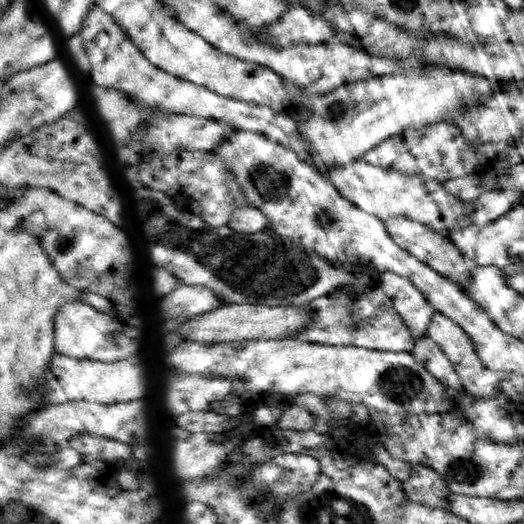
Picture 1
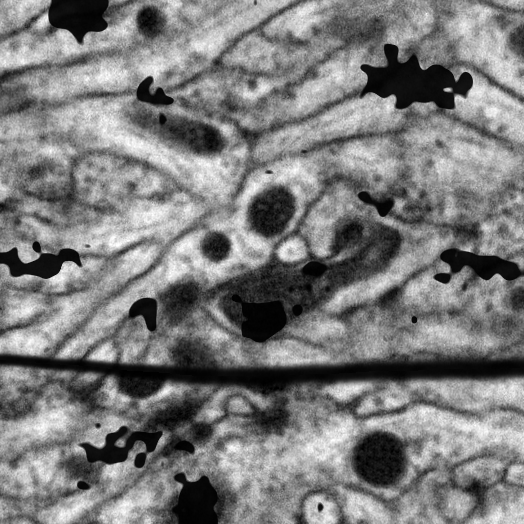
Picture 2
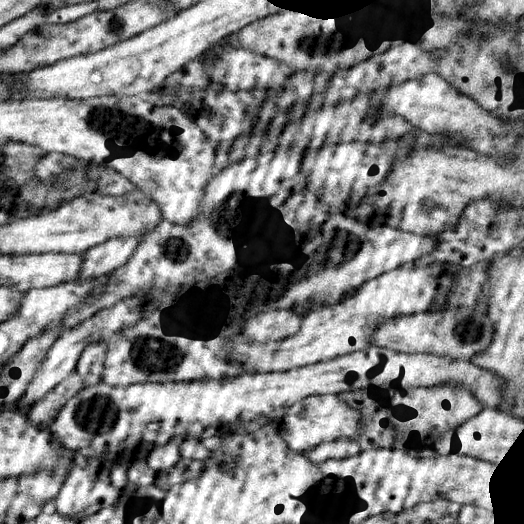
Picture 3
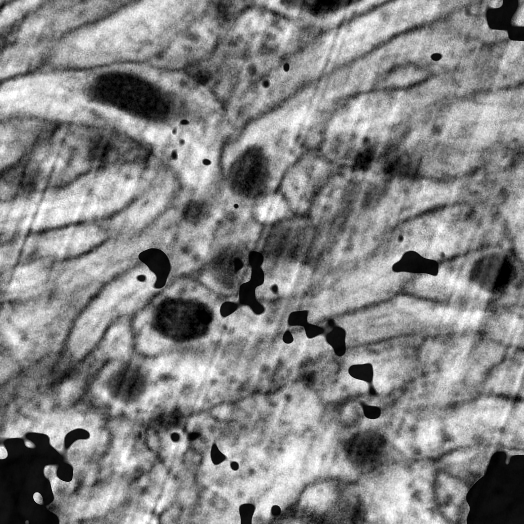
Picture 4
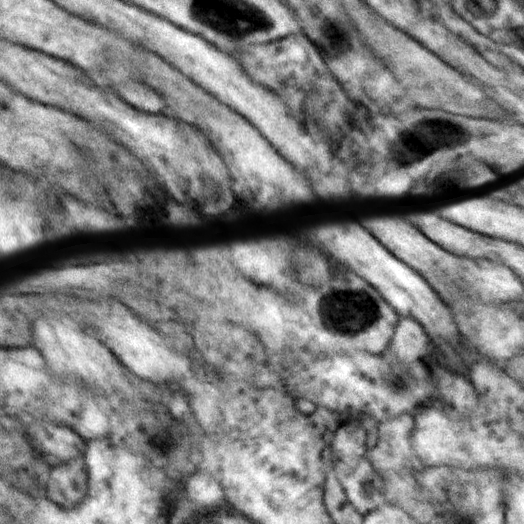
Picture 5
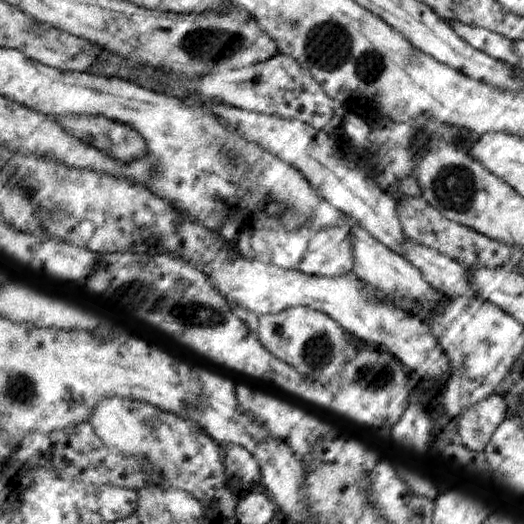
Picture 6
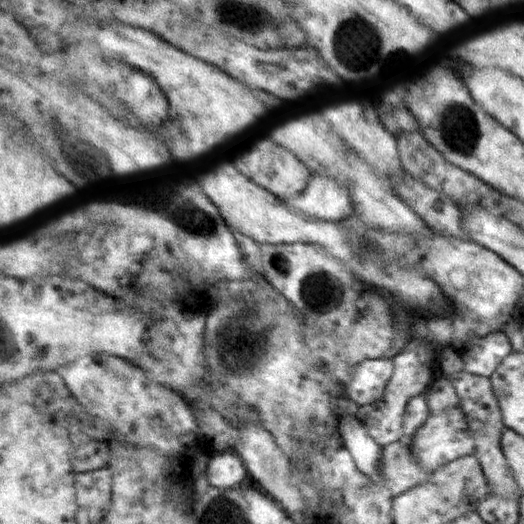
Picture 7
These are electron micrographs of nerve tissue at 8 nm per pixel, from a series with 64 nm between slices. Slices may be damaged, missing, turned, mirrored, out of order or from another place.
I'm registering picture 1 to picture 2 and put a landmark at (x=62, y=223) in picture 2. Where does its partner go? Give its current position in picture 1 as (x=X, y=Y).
(x=485, y=191)

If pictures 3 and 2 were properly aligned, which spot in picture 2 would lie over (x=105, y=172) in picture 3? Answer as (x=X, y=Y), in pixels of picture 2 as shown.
(x=140, y=171)

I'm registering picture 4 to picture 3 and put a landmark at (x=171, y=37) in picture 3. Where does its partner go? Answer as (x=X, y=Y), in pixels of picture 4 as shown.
(x=176, y=1)

